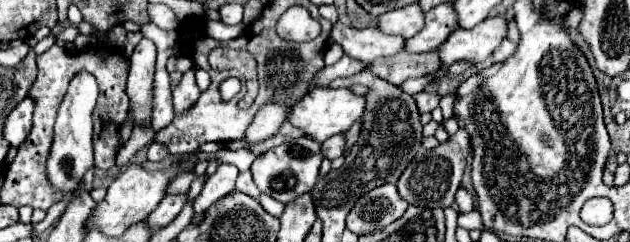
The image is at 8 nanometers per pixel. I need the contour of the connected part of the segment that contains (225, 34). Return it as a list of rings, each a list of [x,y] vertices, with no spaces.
[[[206,18],[204,21],[205,33],[218,41],[228,41],[237,38],[245,32],[246,26],[241,22],[234,26],[228,26],[220,21]]]

